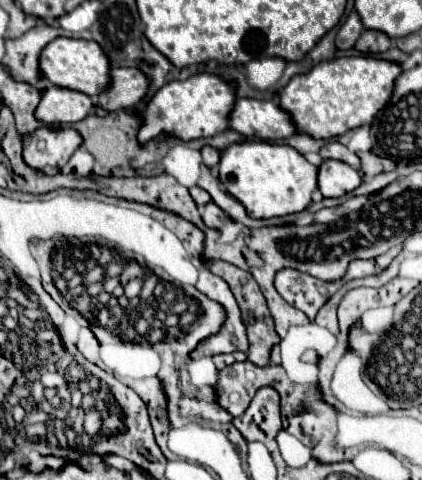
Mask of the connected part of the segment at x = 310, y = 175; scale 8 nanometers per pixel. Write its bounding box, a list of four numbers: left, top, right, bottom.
[218,141,318,219]

